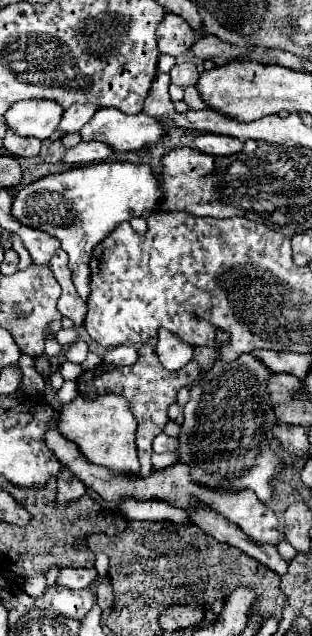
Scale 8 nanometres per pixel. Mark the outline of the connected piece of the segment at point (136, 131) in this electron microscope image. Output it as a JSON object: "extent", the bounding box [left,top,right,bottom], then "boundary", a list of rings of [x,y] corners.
{"extent":[80,108,166,152],"boundary":[[[98,108],[96,114],[90,118],[90,122],[80,130],[82,140],[90,142],[90,140],[98,140],[104,142],[106,146],[112,148],[112,152],[130,152],[130,150],[138,150],[144,144],[152,144],[152,142],[160,142],[166,136],[166,126],[156,120],[154,116],[148,114],[124,114],[116,108]]]}

